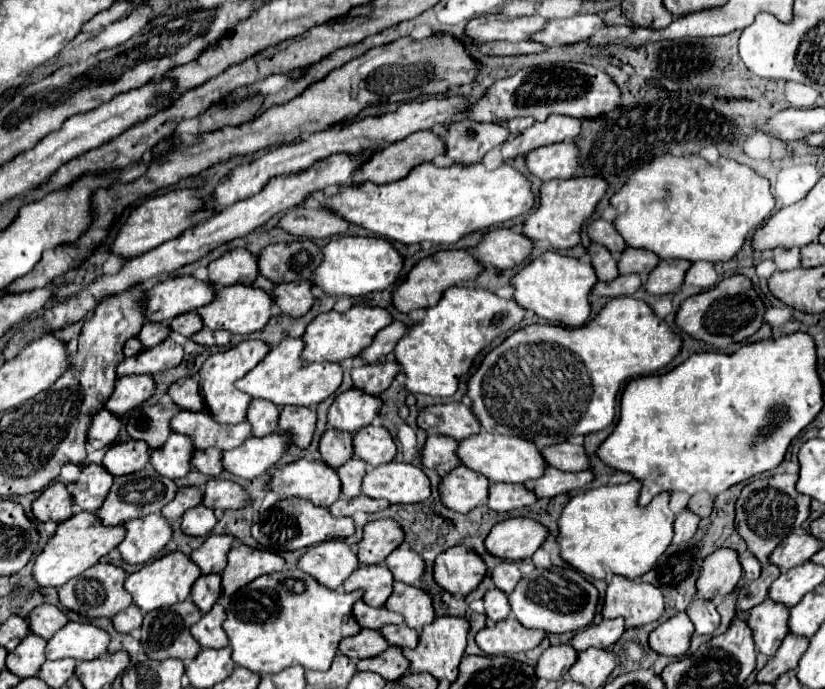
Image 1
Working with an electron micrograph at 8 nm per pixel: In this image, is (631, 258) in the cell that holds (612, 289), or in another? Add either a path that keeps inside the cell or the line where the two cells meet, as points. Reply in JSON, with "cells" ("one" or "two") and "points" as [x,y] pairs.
{"cells":"two","points":[[619,275],[637,274],[640,275],[644,280]]}

